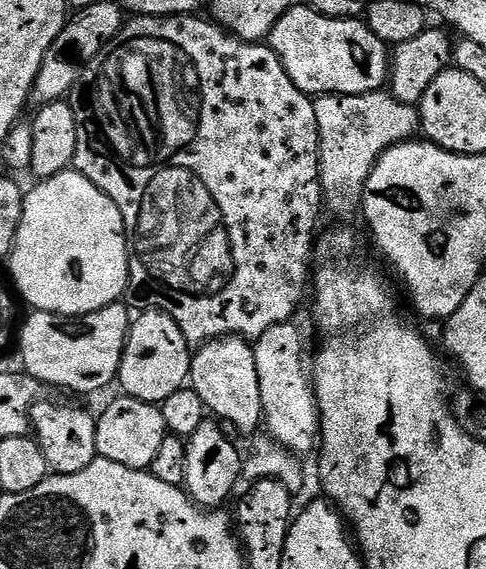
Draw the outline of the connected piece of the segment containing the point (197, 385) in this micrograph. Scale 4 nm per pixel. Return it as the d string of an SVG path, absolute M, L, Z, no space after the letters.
M240 337L212 339L192 352L189 364L191 387L218 420L226 419L249 437L262 426L259 373L255 373L255 353L252 346Z

